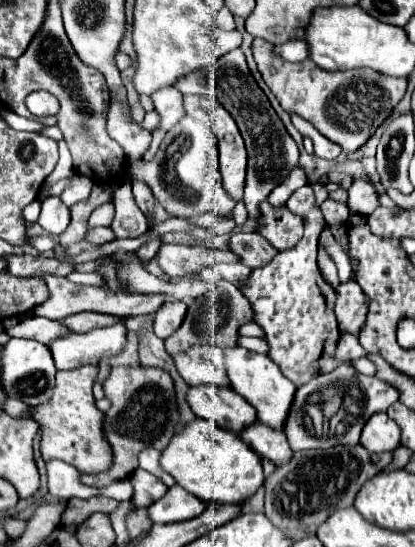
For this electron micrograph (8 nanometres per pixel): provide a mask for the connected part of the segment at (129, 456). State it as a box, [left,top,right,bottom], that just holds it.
[82,367,180,487]

